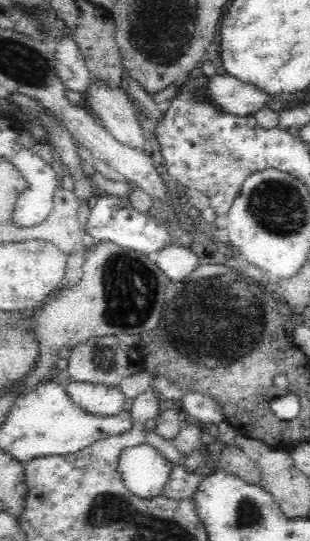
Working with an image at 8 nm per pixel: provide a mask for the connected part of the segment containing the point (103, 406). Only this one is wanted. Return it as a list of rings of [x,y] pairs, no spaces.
[[[72,381],[65,386],[71,400],[83,410],[99,416],[113,416],[123,409],[125,397],[119,386]]]

